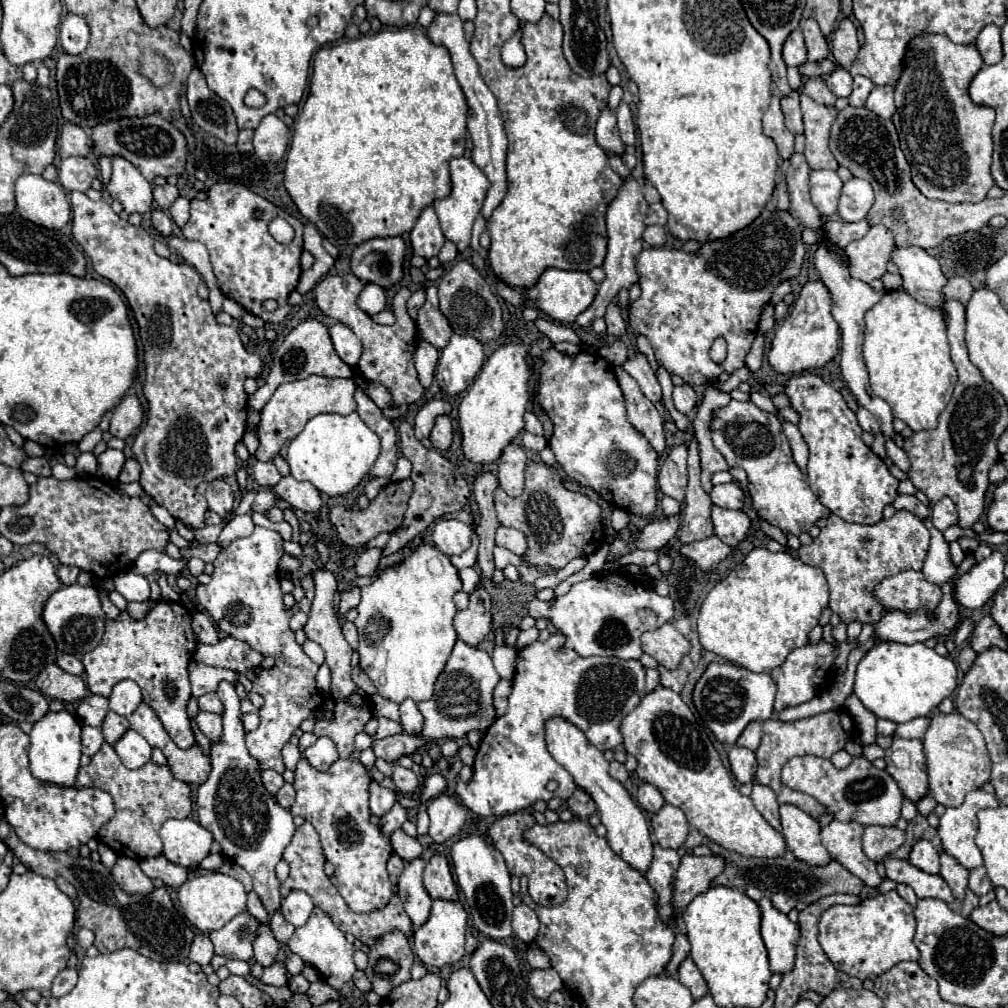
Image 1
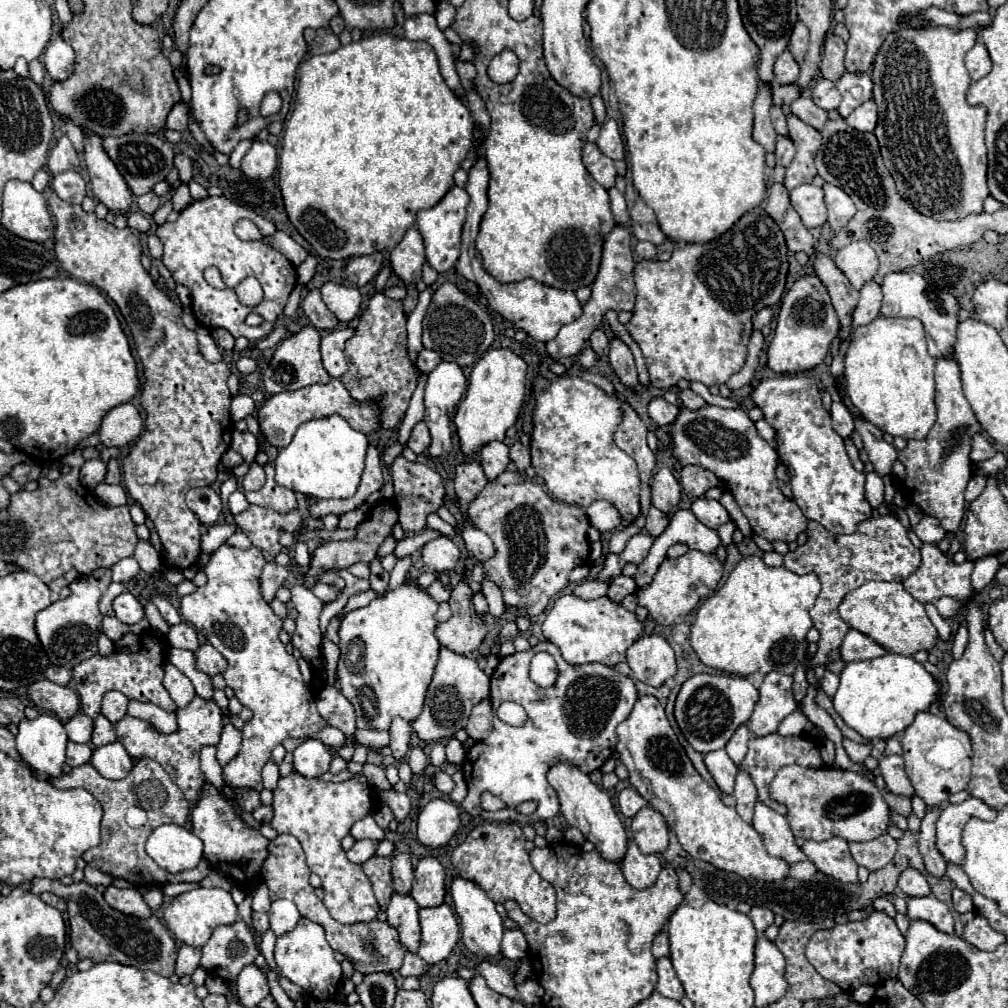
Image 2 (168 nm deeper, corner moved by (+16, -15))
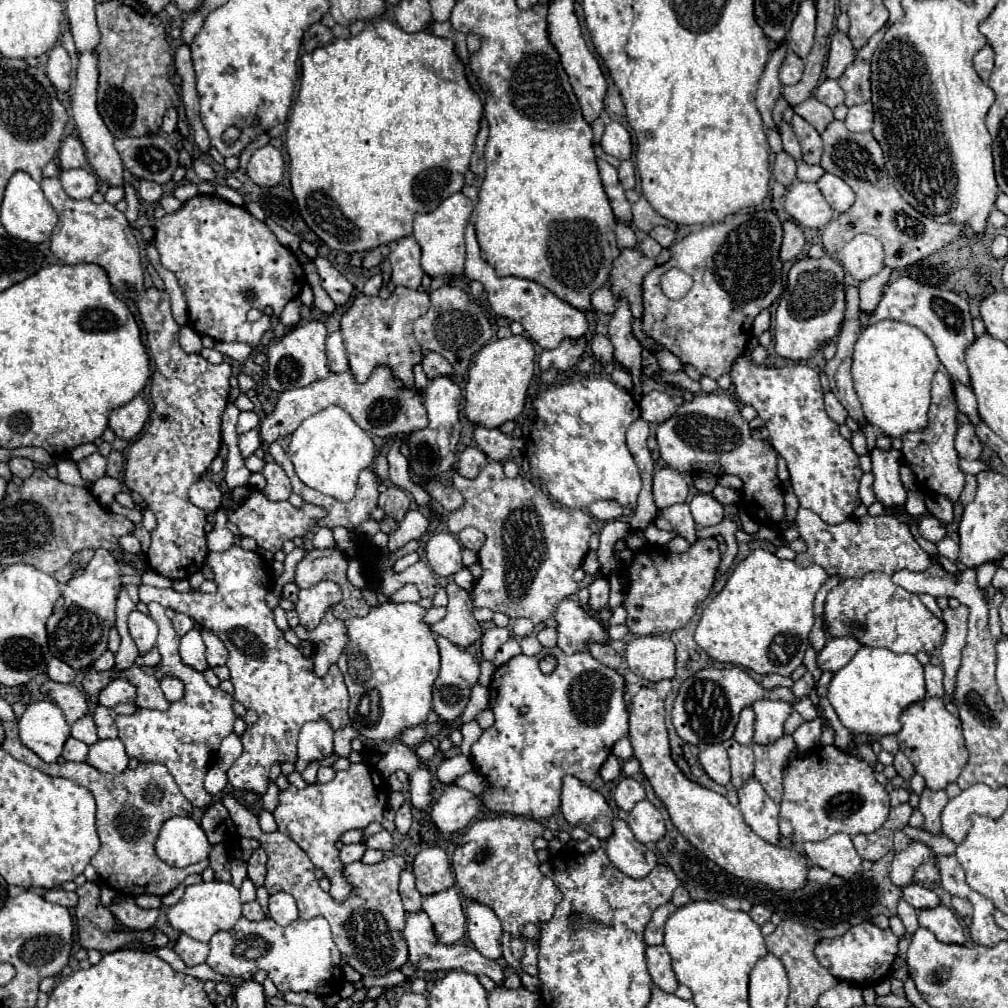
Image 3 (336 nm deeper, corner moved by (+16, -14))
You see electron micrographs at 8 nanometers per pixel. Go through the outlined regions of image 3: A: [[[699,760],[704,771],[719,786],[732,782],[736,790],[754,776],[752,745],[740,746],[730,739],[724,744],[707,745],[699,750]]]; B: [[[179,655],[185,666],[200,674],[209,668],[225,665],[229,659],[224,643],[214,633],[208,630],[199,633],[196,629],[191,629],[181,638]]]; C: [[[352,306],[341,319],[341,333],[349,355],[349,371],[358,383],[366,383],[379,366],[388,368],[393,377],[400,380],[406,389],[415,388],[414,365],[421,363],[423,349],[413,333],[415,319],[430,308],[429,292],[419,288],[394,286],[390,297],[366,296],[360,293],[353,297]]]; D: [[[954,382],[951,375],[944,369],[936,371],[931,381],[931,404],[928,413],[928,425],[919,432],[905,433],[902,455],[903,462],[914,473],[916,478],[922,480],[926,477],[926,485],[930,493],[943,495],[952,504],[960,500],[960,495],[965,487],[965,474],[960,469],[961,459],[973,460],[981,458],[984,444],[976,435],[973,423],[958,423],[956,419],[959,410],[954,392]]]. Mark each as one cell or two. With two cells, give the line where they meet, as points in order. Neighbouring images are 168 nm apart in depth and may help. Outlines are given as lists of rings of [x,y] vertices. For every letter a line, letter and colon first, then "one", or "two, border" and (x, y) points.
A: two, border (723, 744), (729, 758), (731, 781)
B: two, border (201, 633), (200, 635), (205, 646), (205, 661), (209, 667)
C: one
D: two, border (961, 424), (957, 428), (954, 438), (955, 450), (961, 458)

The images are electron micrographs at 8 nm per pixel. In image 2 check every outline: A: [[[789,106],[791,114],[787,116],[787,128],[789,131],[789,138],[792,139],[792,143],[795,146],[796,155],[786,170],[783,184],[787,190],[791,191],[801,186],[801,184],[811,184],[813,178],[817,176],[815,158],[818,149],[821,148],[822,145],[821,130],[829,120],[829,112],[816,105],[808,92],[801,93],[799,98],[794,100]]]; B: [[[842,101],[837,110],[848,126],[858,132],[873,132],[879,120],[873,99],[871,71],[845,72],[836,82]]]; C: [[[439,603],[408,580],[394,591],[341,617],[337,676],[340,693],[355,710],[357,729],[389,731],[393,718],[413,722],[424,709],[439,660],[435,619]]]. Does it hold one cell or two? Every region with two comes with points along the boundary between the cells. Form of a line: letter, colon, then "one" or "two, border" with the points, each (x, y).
A: two, border (791, 114), (793, 113), (820, 131)
B: two, border (872, 99), (870, 98), (860, 103), (845, 119)
C: one

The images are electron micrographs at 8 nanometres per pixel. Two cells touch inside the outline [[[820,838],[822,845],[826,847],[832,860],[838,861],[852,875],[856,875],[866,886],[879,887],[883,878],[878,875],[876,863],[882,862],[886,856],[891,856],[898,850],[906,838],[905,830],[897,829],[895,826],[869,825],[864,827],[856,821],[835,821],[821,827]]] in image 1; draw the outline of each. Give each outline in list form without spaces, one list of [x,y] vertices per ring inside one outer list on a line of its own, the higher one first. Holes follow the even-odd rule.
[[[835,821],[821,827],[820,838],[832,860],[838,861],[866,886],[879,887],[883,878],[878,875],[876,863],[863,853],[861,839],[865,827],[856,821]]]
[[[869,825],[865,827],[861,846],[868,859],[880,863],[886,856],[891,856],[898,850],[904,844],[905,838],[905,830],[895,826]]]

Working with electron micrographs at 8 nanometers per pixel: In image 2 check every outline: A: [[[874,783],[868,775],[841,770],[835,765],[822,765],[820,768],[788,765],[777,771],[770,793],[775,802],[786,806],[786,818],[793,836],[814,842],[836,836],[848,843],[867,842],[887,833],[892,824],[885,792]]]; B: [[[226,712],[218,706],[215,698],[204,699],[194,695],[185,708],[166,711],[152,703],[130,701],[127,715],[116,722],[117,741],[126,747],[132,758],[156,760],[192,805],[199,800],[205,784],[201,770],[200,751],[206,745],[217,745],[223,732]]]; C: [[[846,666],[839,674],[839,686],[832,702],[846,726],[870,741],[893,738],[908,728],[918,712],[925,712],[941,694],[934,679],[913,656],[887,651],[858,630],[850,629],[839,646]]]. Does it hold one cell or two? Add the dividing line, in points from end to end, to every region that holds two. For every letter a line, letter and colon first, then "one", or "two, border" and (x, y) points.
A: one
B: two, border (174, 712), (176, 729), (171, 733), (160, 731), (145, 719), (127, 715)
C: two, border (887, 651), (870, 659), (859, 659), (846, 663)

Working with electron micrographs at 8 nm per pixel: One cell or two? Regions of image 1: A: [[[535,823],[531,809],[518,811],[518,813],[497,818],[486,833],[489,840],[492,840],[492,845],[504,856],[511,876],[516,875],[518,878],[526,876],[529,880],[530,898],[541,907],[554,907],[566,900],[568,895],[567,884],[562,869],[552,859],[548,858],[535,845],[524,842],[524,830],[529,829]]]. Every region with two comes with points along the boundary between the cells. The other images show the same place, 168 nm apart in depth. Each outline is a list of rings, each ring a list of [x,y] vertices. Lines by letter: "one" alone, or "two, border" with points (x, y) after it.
A: one

